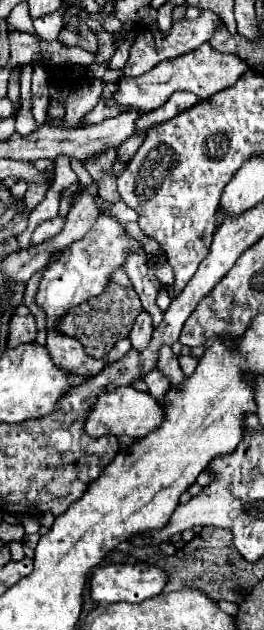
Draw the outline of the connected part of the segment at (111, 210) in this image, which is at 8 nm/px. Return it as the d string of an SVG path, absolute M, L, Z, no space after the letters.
M96 196L96 206L100 212L110 214L112 218L116 218L118 222L126 224L126 222L136 222L136 212L132 208L128 208L122 200L120 202L104 202L100 196Z

